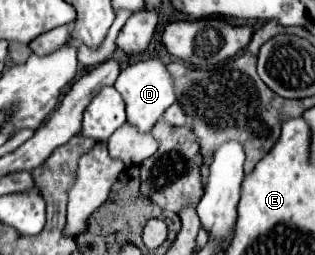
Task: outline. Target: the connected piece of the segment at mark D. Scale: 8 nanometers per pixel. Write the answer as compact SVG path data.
M149 57L149 59L139 59L131 65L127 65L117 81L115 81L115 89L123 95L125 105L127 105L127 121L133 123L139 131L149 131L165 113L167 107L171 107L175 103L175 83L171 73L167 71L167 65L157 59L157 57Z

